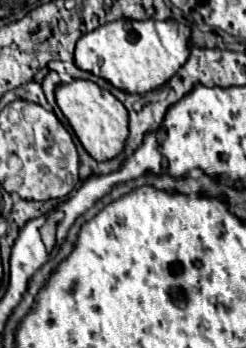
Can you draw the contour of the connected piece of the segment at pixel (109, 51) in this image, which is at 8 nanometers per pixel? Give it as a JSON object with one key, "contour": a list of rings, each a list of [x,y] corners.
{"contour":[[[117,19],[85,33],[75,47],[75,65],[97,77],[107,79],[125,93],[147,93],[173,77],[189,57],[191,29],[173,19],[167,21],[131,21]]]}

